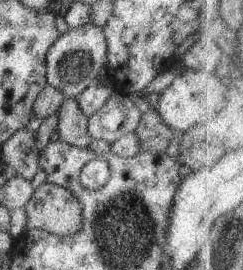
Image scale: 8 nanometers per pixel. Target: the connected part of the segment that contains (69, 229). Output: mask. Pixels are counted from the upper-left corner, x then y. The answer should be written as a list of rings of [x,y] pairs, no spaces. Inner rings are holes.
[[[43,183],[34,189],[33,197],[24,207],[27,220],[25,231],[40,229],[41,231],[55,233],[56,236],[71,237],[82,228],[81,202],[69,190],[55,184]]]

